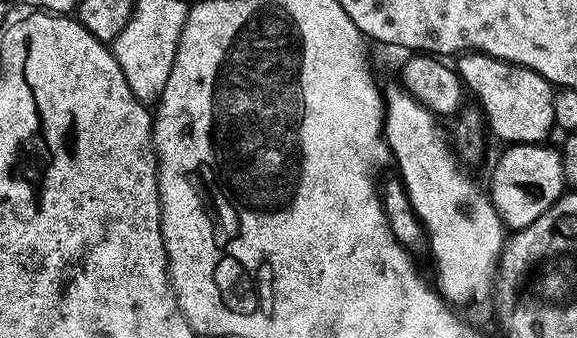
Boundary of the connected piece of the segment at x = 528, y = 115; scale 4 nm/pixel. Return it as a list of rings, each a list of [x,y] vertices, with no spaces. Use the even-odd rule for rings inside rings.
[[[481,51],[461,54],[454,68],[463,86],[480,98],[478,107],[486,120],[487,130],[505,139],[505,144],[543,144],[547,140],[544,138],[554,131],[554,87],[538,73],[516,63],[507,63],[505,59],[483,55]]]

